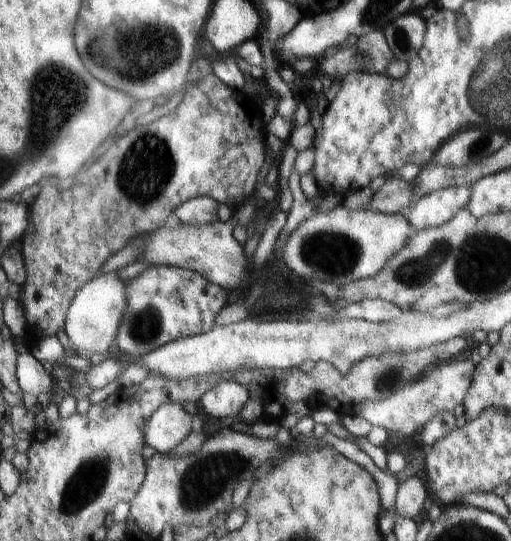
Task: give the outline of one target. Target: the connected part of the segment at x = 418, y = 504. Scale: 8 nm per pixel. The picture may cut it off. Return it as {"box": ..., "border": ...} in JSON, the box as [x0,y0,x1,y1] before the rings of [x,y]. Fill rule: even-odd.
{"box":[395,476,429,518],"border":[[[414,476],[408,477],[399,483],[395,497],[396,515],[405,518],[415,518],[422,511],[423,502],[429,495],[424,480]]]}

